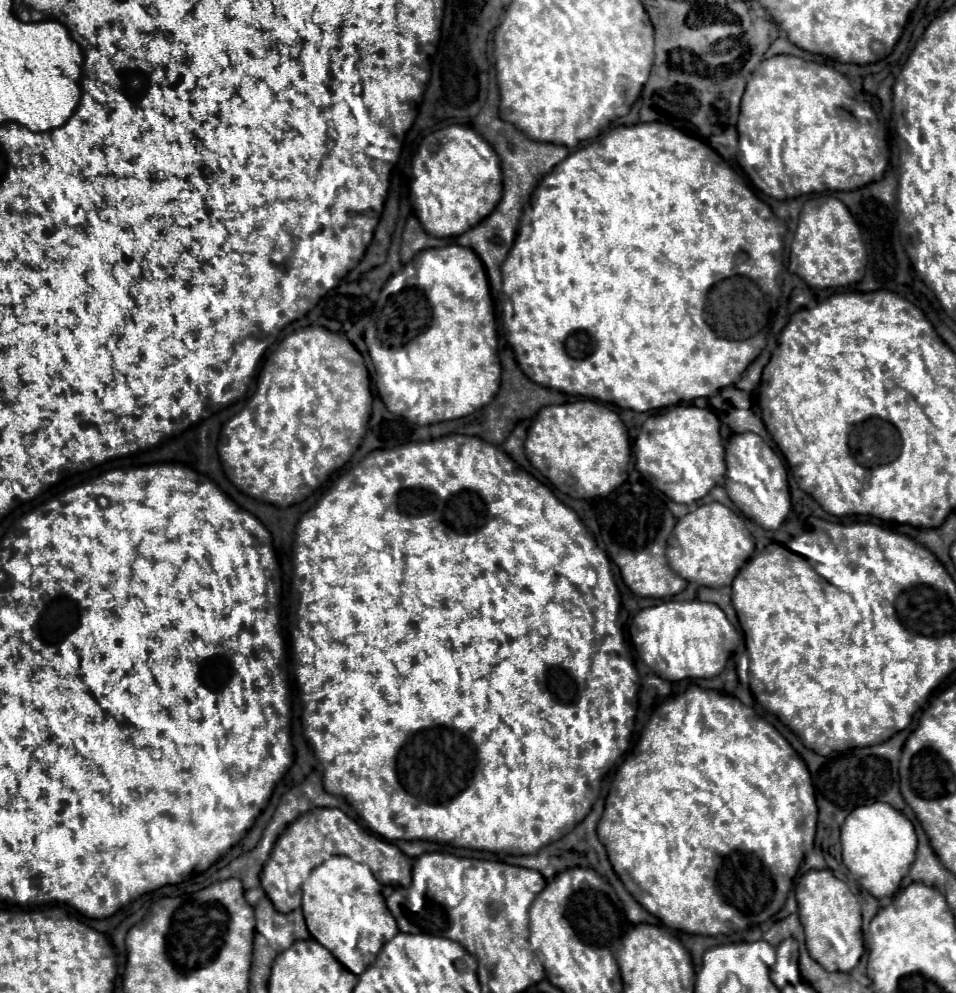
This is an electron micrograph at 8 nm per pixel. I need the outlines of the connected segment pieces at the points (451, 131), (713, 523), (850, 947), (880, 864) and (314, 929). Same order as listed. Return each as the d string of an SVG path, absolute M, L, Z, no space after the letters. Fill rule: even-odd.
M452 124L428 134L412 160L412 174L412 192L416 196L414 214L424 230L438 238L458 236L474 228L496 208L502 196L500 158L494 148L468 126Z
M720 502L698 506L694 512L680 518L668 540L666 556L676 574L688 582L708 588L730 586L740 566L752 556L754 540L744 520Z
M810 870L802 874L796 884L796 902L798 902L800 922L806 932L806 946L810 956L828 972L850 972L858 964L860 956L864 954L864 936L862 936L860 904L856 896L850 892L850 888L846 886L846 882L838 880L830 870Z
M884 802L860 806L850 812L842 826L840 842L846 868L874 898L894 896L916 858L916 832L912 822Z
M332 856L316 866L302 884L302 892L302 910L312 938L328 948L352 974L362 974L374 964L384 942L398 934L396 920L386 908L378 880L368 866L348 856Z

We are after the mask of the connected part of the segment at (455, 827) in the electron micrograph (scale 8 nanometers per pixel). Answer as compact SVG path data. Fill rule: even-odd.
M450 434L450 436L442 436L438 440L410 442L410 444L402 444L402 446L396 446L396 448L374 450L358 466L354 466L352 470L344 472L342 476L334 480L329 488L330 490L327 490L318 506L314 510L310 510L308 514L304 514L300 518L300 522L298 522L298 526L296 526L294 578L292 578L294 618L292 618L292 624L290 624L290 638L292 638L292 650L294 650L294 676L298 680L300 698L302 698L302 704L304 704L304 714L302 714L304 736L310 742L310 746L314 748L314 754L316 754L318 762L324 768L324 788L326 788L326 792L336 794L336 796L342 794L356 808L356 812L362 816L362 820L368 824L368 828L372 832L384 836L386 840L434 840L434 842L442 842L458 848L506 852L506 854L514 854L514 856L536 854L548 842L560 840L566 832L570 832L570 828L576 828L576 824L580 824L586 818L586 814L590 812L594 800L600 794L602 776L631 750L634 743L638 742L642 729L642 724L635 720L639 690L638 672L634 668L634 662L630 658L630 652L628 652L628 646L626 646L626 640L624 640L623 622L618 617L622 608L620 596L618 596L616 584L612 580L610 560L608 560L606 552L596 546L594 538L590 536L590 532L586 532L586 528L580 522L578 514L572 508L564 506L546 484L538 482L534 476L530 476L526 470L522 470L504 450L500 450L500 448L496 448L492 444L486 444L482 438L476 438L476 436ZM420 720L432 720L432 724L440 724L440 726L434 726L434 728L428 728L428 730L416 730L416 724L420 724Z

